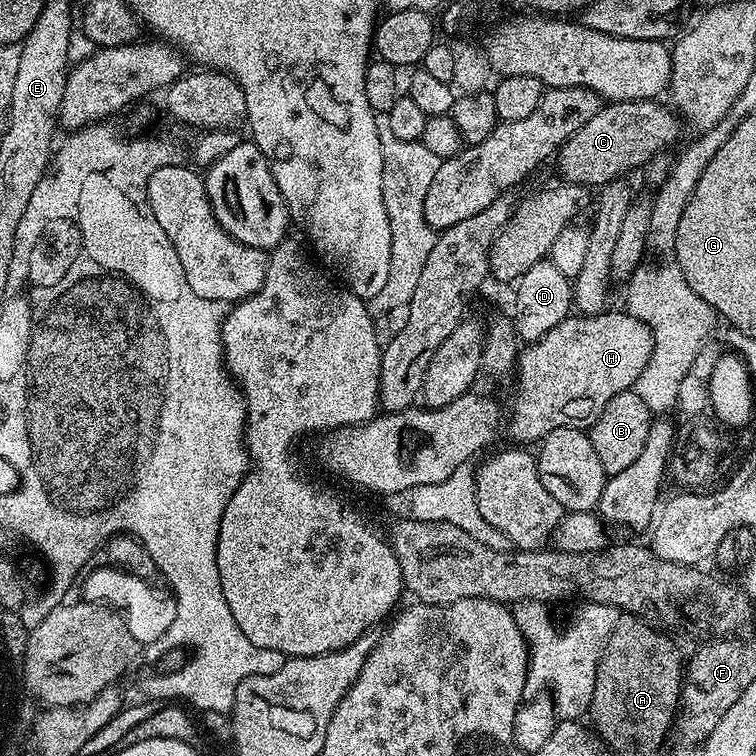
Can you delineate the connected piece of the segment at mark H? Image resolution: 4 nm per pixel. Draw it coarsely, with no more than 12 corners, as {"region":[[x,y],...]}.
{"region":[[569,314],[516,361],[506,432],[591,429],[633,387],[651,330]]}

